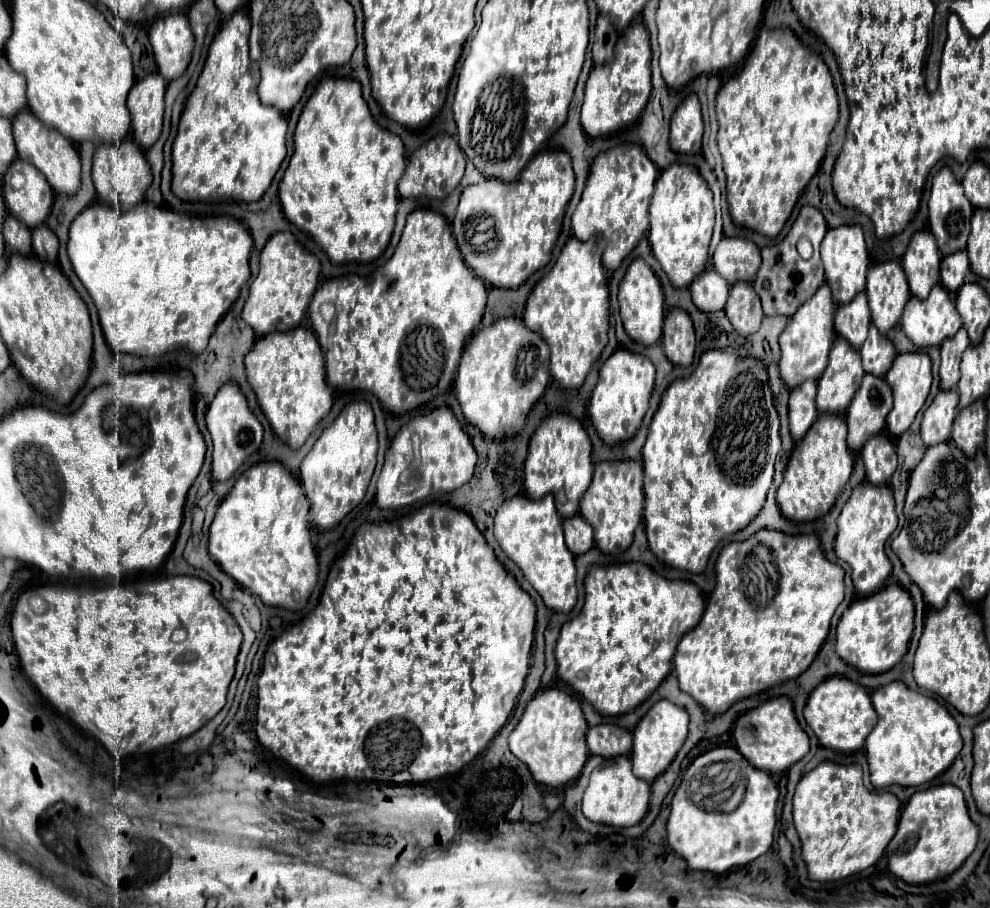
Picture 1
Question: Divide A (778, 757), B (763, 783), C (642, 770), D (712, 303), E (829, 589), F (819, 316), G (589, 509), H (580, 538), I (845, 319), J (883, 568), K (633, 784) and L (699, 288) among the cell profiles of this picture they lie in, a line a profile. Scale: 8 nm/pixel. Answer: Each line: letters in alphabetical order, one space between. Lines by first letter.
A
B
C
D L
E
F
G
H
I
J
K

